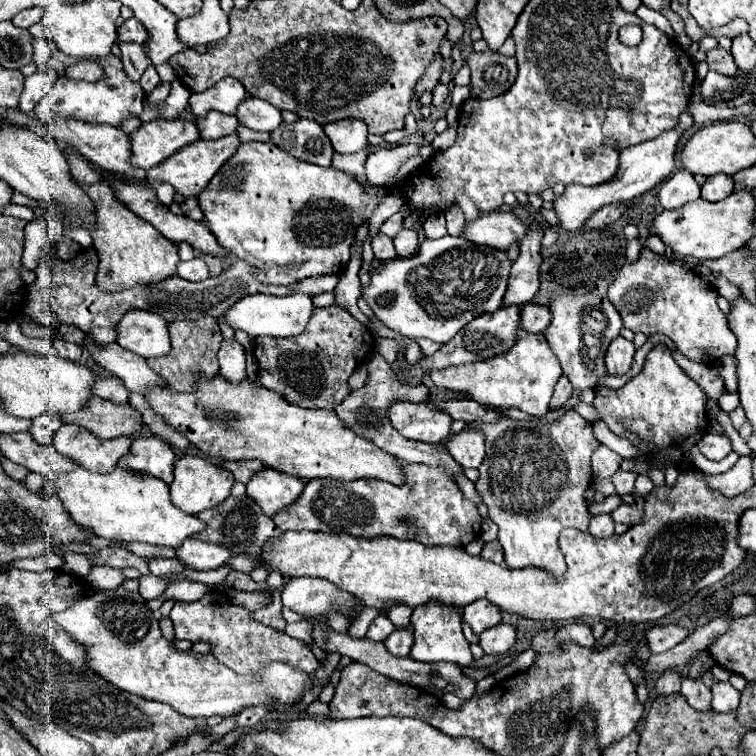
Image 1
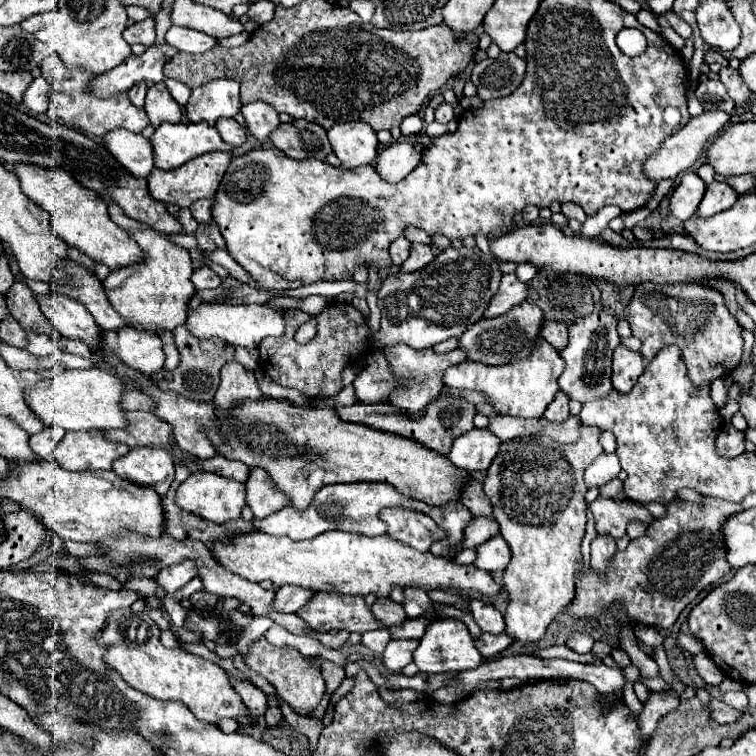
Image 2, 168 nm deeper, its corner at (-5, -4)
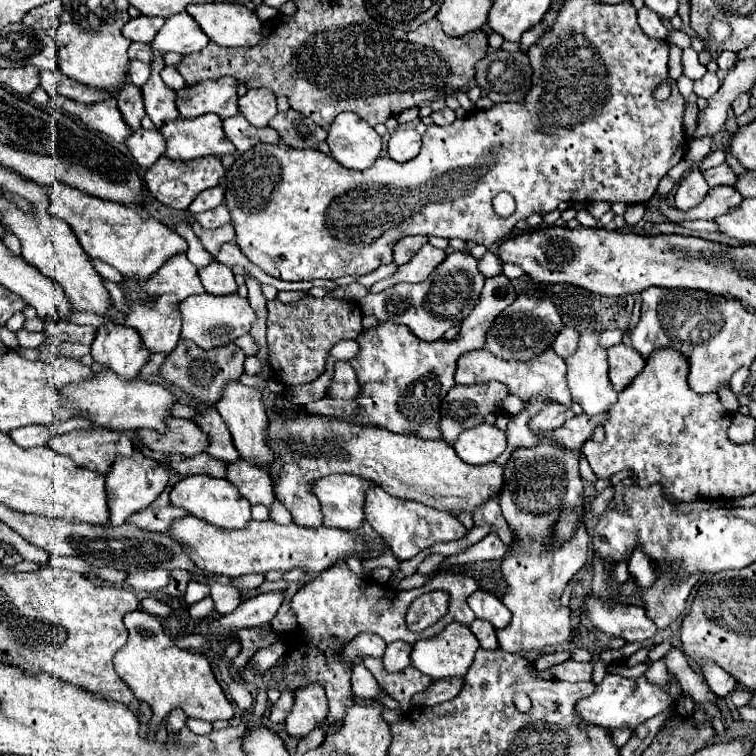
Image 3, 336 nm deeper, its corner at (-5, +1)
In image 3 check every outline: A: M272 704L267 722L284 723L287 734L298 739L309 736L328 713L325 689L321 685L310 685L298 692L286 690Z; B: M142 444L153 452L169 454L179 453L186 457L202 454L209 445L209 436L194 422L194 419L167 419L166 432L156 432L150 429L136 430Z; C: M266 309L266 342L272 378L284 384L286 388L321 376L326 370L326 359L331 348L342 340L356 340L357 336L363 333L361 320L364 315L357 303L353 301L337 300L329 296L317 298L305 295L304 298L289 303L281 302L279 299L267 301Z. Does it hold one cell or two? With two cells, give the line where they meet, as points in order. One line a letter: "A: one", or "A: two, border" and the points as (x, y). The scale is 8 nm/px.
A: two, border (294, 692), (292, 707), (286, 715), (284, 722)
B: one
C: one

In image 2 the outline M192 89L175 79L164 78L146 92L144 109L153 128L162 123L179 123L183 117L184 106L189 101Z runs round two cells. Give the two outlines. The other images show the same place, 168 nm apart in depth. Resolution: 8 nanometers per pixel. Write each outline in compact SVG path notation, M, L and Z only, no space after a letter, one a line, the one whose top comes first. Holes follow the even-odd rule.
M164 78L164 85L167 86L167 90L171 93L173 99L175 99L183 109L189 101L192 89L189 89L184 83L180 83L179 81L170 78Z
M164 82L156 83L146 92L144 109L153 128L160 127L162 123L179 123L184 110L173 99Z

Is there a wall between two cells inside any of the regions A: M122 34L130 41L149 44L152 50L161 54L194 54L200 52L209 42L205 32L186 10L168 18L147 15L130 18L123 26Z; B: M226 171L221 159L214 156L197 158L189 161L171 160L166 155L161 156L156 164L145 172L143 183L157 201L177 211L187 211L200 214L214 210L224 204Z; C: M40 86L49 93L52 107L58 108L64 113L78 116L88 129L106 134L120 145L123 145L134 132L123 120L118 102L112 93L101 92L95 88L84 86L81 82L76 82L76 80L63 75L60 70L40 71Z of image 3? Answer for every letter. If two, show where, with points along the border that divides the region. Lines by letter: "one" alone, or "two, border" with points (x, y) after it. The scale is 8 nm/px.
A: two, border (164, 18), (162, 25), (149, 44)
B: two, border (223, 180), (213, 187), (203, 189), (190, 202), (188, 209)
C: two, border (113, 96), (86, 104), (60, 94), (50, 97)

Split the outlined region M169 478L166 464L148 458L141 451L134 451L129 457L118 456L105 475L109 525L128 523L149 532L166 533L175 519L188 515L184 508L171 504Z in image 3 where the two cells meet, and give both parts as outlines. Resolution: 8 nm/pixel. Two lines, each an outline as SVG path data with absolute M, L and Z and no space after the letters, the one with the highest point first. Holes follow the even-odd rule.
M141 451L132 456L118 456L105 475L105 491L109 507L109 525L126 523L127 517L150 506L168 485L169 471L166 464L148 458Z
M167 485L163 493L150 506L131 514L127 517L126 523L149 532L166 533L175 519L188 515L184 508L171 504L169 496L171 488L172 486Z

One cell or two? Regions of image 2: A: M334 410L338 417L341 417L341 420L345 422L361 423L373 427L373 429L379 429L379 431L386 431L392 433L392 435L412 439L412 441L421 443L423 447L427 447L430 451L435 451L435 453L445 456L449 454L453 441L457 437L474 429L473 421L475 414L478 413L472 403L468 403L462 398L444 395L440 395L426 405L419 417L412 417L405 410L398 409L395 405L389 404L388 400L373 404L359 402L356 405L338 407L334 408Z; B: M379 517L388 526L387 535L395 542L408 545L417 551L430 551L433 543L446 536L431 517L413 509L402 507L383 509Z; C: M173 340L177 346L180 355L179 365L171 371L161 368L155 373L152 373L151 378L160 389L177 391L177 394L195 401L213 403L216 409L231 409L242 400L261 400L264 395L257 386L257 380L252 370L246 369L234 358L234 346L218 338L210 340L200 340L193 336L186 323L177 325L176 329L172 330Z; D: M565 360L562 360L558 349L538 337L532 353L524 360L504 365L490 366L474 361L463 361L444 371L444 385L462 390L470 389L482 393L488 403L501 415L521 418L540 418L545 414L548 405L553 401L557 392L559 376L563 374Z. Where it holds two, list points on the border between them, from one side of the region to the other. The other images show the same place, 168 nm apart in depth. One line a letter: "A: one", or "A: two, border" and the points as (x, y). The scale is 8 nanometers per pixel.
A: one
B: one
C: two, border (234, 358), (229, 360), (220, 369), (219, 383), (214, 393), (213, 402)
D: one

